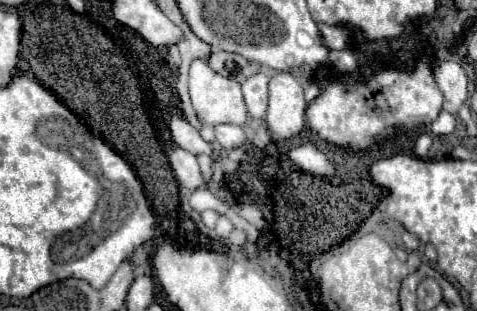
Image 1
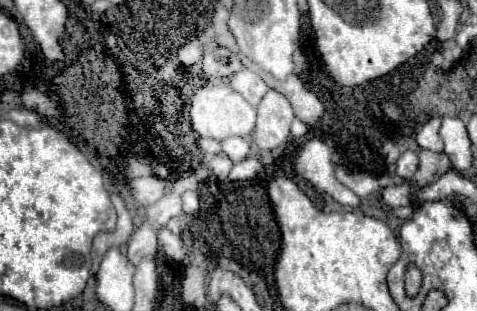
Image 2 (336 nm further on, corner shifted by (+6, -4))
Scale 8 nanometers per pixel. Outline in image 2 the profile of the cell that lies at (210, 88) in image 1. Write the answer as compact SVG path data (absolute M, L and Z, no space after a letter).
M207 84L199 88L193 94L191 100L191 126L201 138L213 138L213 140L225 140L229 136L249 136L255 128L255 116L257 110L235 90L231 90L227 84Z

